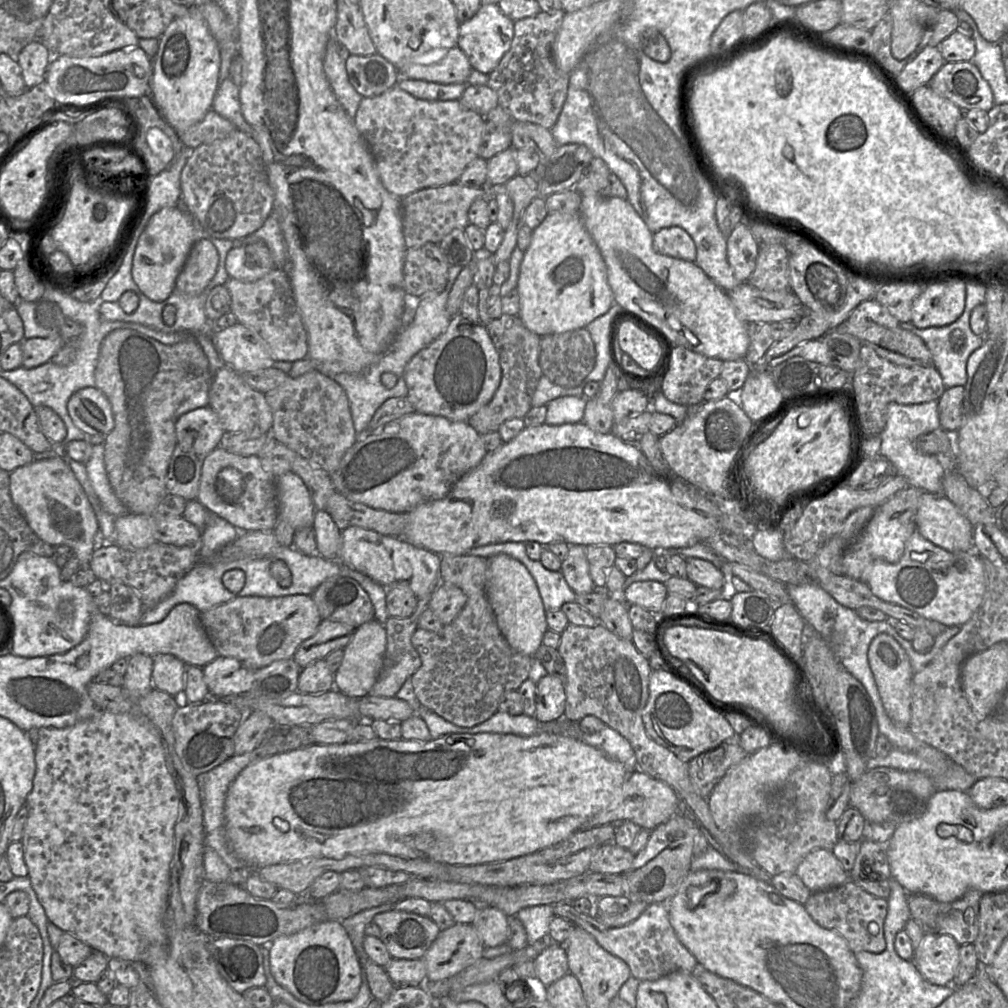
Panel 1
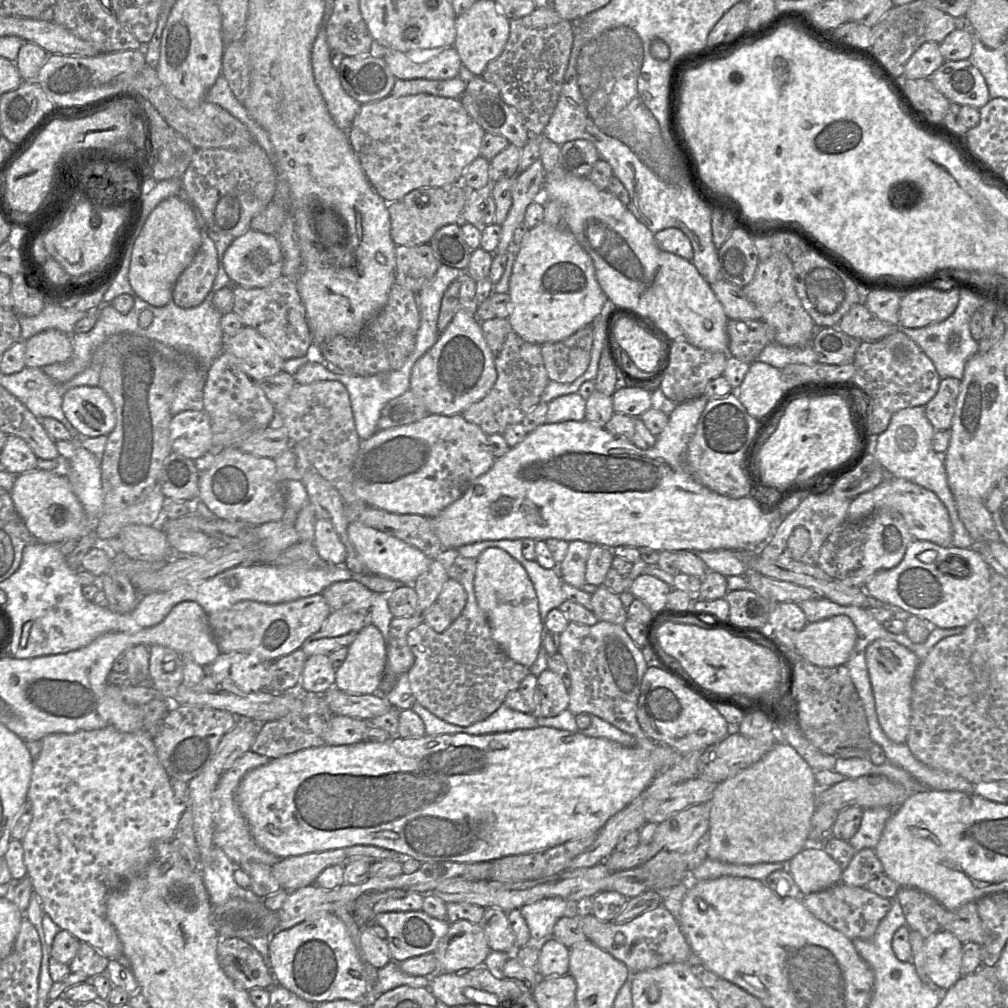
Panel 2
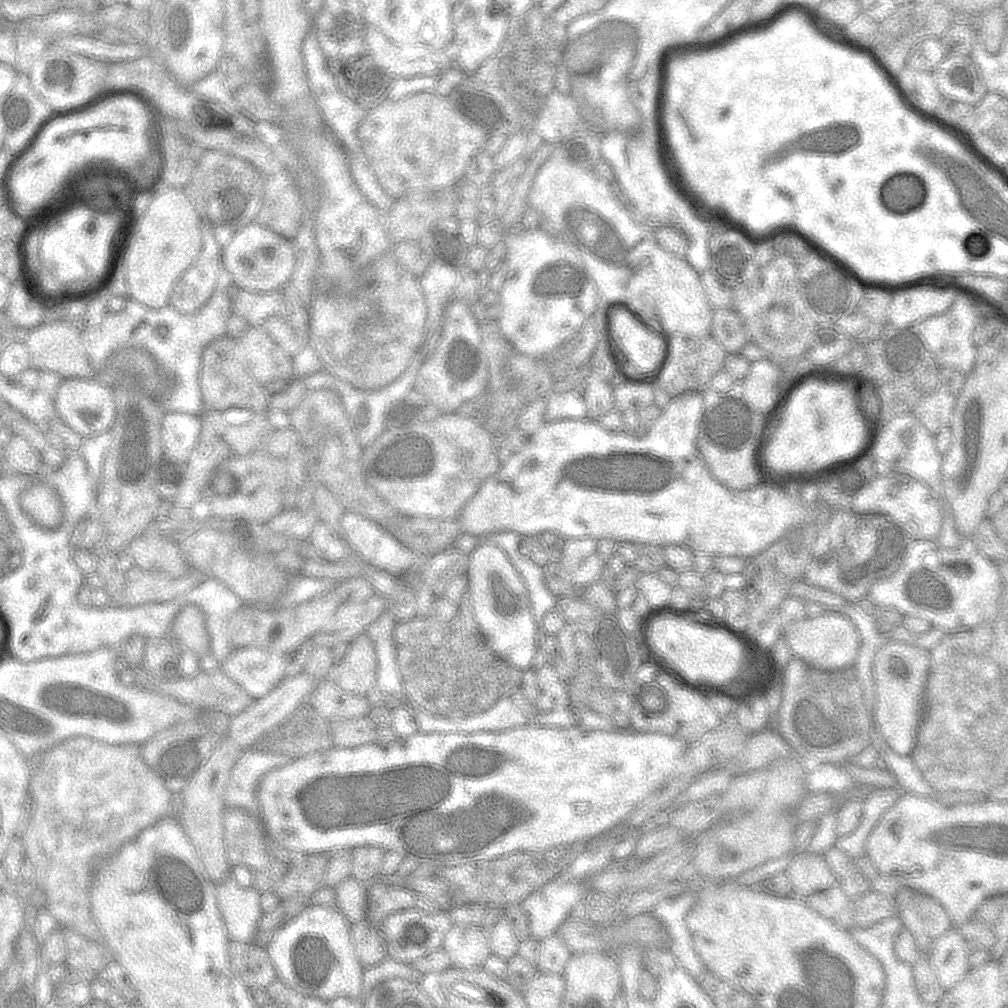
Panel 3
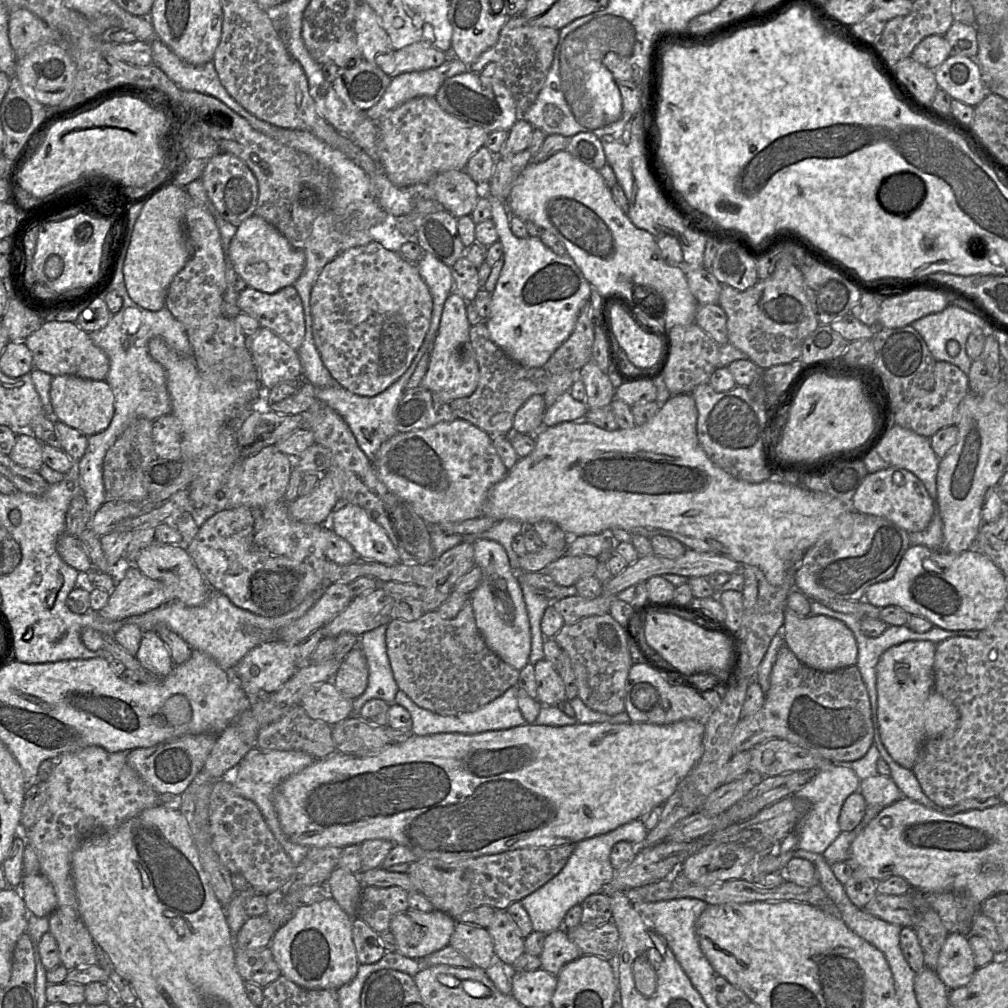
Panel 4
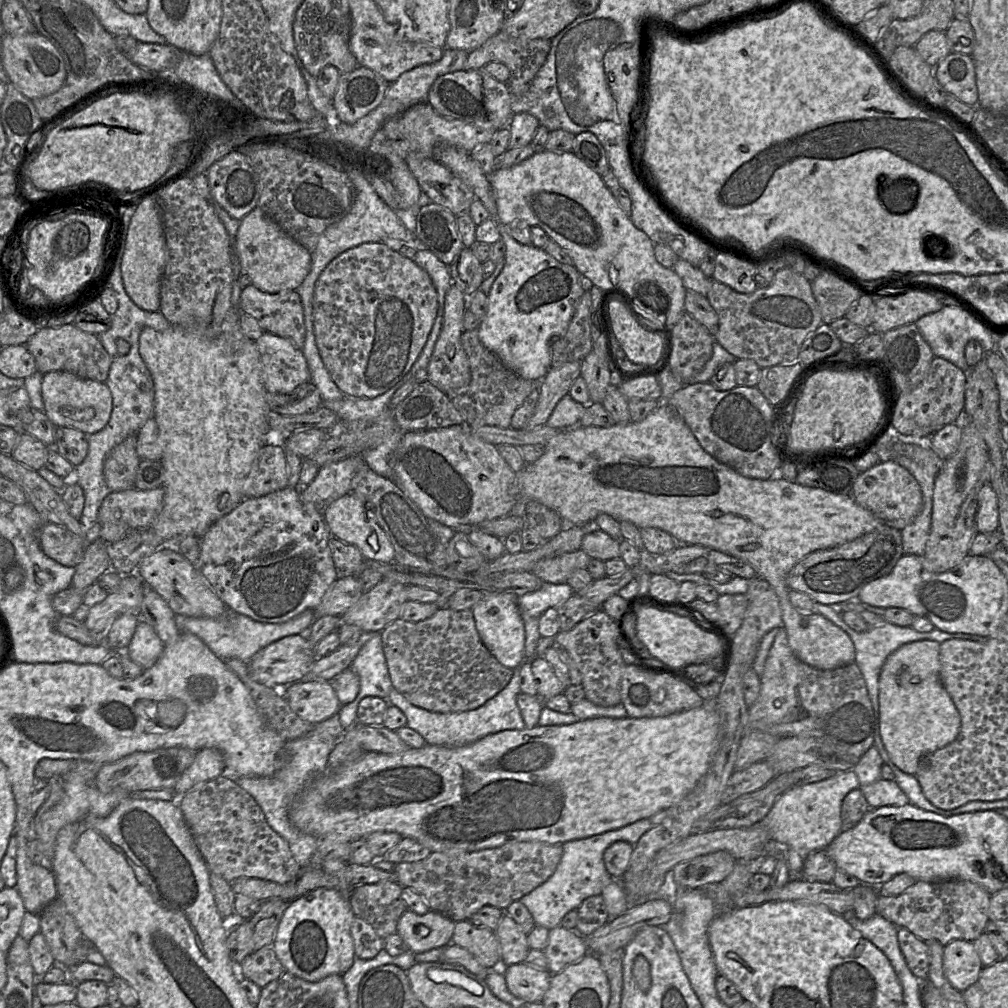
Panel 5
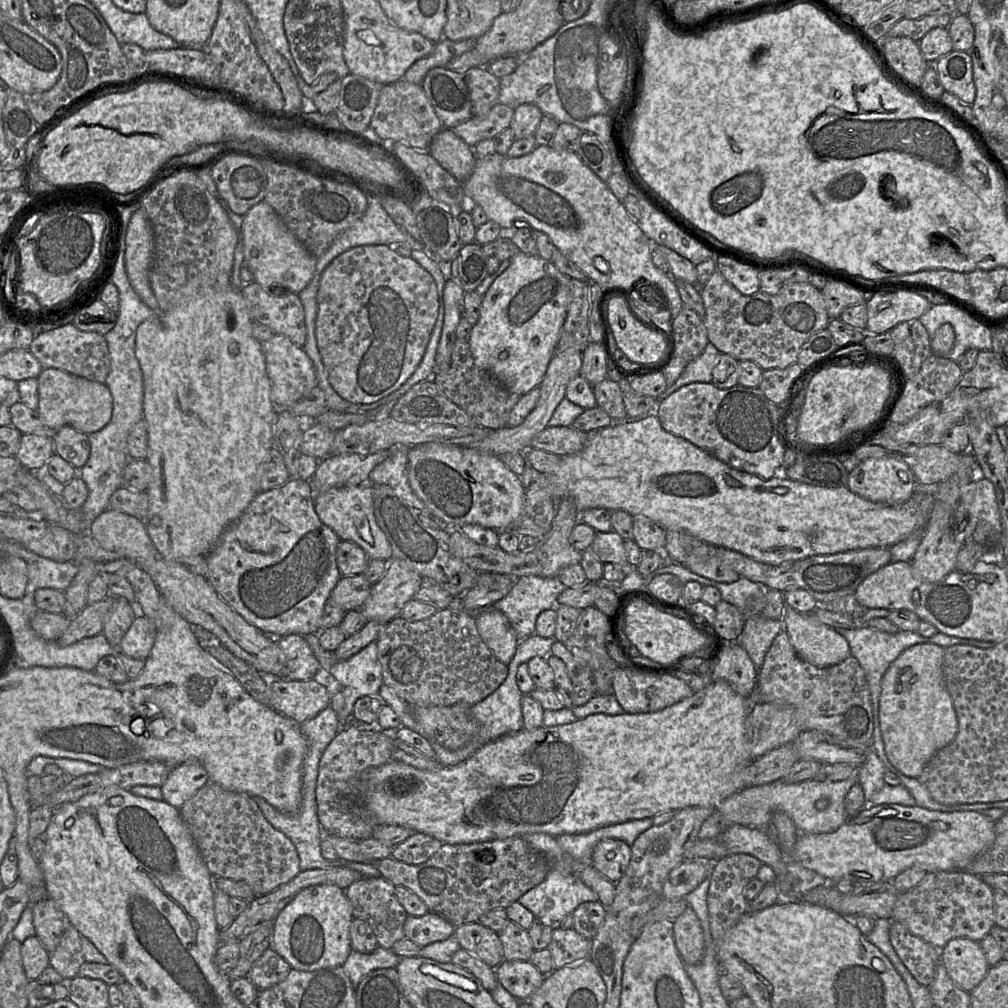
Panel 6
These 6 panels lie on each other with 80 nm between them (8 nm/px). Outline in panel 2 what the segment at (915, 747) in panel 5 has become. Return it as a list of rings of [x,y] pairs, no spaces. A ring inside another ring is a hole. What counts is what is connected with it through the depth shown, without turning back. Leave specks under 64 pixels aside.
[[[873,641],[866,649],[866,664],[875,698],[876,713],[885,735],[897,744],[906,743],[910,729],[912,683],[921,660],[898,642]]]

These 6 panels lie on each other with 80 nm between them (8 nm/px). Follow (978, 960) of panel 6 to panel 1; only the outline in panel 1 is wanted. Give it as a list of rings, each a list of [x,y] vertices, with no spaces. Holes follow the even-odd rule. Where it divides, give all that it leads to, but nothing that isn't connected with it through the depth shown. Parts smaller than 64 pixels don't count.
[[[924,933],[912,958],[918,971],[931,984],[952,984],[959,966],[959,947],[950,935]]]

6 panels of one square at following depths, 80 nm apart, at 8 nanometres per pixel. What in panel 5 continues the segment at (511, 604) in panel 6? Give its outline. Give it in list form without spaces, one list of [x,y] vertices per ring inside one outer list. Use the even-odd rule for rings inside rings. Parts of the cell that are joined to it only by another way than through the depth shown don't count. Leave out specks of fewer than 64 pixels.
[[[543,582],[539,590],[519,595],[517,604],[522,618],[540,617],[548,608],[557,608],[574,594],[575,591],[567,583]]]

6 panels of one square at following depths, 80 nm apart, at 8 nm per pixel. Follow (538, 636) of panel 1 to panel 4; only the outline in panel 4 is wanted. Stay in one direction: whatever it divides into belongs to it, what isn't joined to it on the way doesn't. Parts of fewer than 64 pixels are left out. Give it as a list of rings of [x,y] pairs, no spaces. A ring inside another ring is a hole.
[[[477,539],[472,544],[475,564],[482,571],[481,582],[470,595],[476,625],[488,648],[502,661],[520,671],[529,663],[531,630],[518,573],[512,568],[504,547],[498,542]]]

